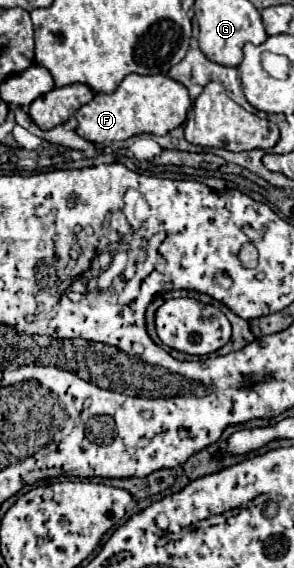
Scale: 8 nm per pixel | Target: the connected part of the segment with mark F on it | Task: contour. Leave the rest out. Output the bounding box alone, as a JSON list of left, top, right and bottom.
[74,75,190,143]

